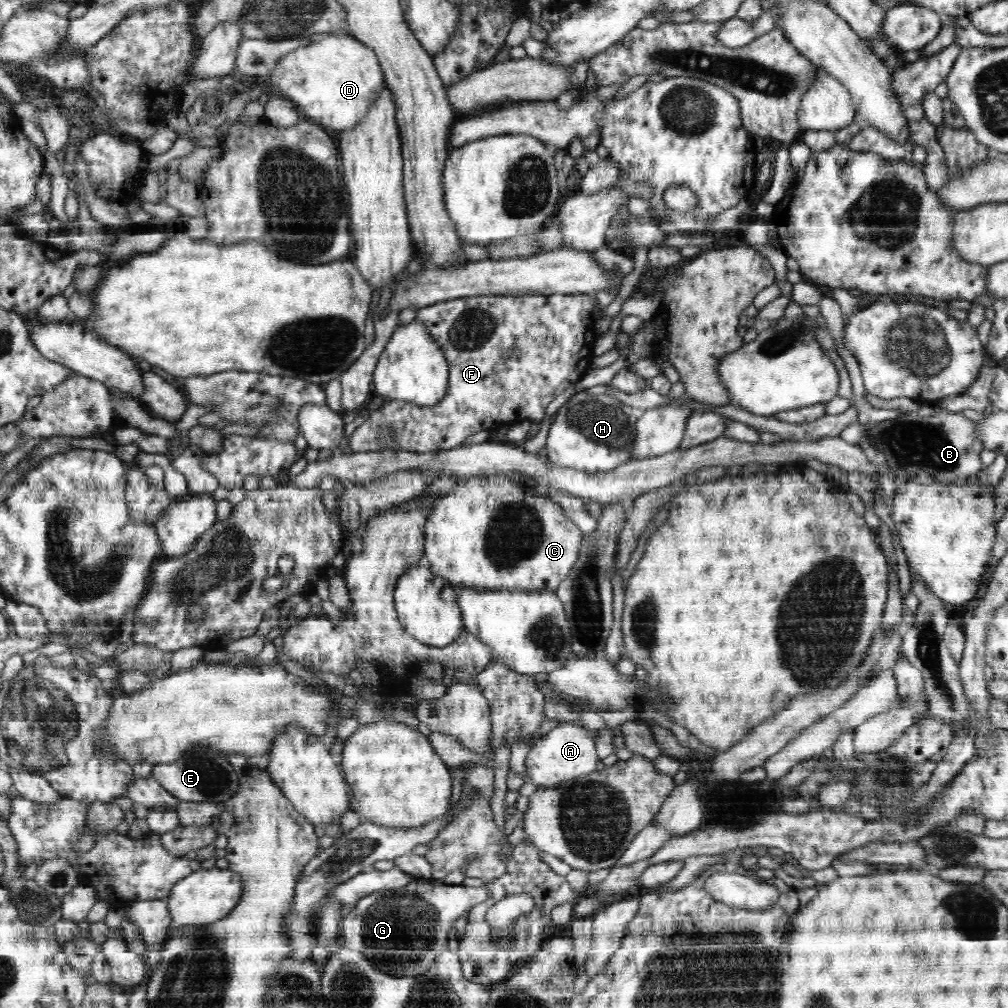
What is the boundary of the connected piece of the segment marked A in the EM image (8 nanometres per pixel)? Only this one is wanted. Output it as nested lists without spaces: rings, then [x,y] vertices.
[[[560,722],[532,745],[525,760],[525,774],[532,780],[532,784],[541,788],[556,788],[564,780],[589,775],[596,770],[599,761],[593,735],[573,722]]]

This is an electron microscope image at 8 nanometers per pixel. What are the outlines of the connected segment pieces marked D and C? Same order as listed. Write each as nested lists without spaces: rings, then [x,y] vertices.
[[[319,33],[312,42],[282,56],[268,84],[260,81],[261,89],[270,88],[290,101],[312,123],[335,131],[350,131],[364,120],[368,110],[385,88],[385,77],[376,53],[353,35]]]
[[[486,474],[486,476],[462,476],[458,477],[460,484],[446,494],[440,495],[424,528],[425,536],[425,557],[424,561],[429,563],[430,569],[434,575],[445,579],[452,588],[470,589],[472,591],[496,591],[508,589],[510,591],[528,591],[528,592],[556,592],[560,584],[570,575],[572,568],[578,561],[580,555],[581,543],[583,540],[582,531],[570,520],[562,507],[554,502],[550,497],[542,497],[533,492],[532,487],[525,483],[520,487],[514,485],[505,474]]]

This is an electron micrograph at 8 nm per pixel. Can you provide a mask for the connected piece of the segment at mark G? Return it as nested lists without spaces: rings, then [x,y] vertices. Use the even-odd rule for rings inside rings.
[[[419,879],[409,882],[405,887],[399,889],[386,889],[382,891],[376,891],[374,893],[374,897],[365,900],[357,900],[357,903],[353,905],[350,909],[347,909],[345,913],[342,915],[342,919],[340,920],[340,930],[342,931],[342,936],[344,936],[344,942],[346,942],[346,948],[350,948],[350,950],[354,950],[354,948],[360,948],[360,952],[365,954],[365,958],[368,958],[370,965],[376,964],[376,970],[382,970],[384,973],[389,974],[390,976],[420,976],[420,974],[416,974],[416,972],[422,972],[422,968],[420,966],[432,966],[436,960],[436,956],[446,948],[448,944],[448,936],[450,936],[450,928],[452,928],[452,924],[456,924],[456,920],[458,918],[462,918],[464,914],[468,914],[471,908],[474,908],[476,904],[480,904],[484,902],[486,898],[490,896],[488,893],[488,889],[486,887],[470,887],[463,884],[460,885],[447,885],[444,882],[440,882],[436,879]],[[374,956],[384,956],[384,958],[390,958],[388,962],[390,964],[386,964],[386,962],[378,962]]]

